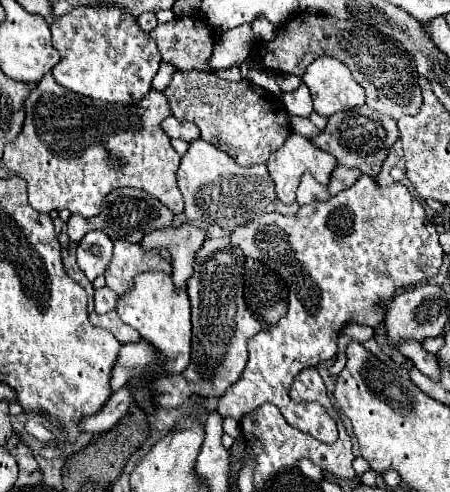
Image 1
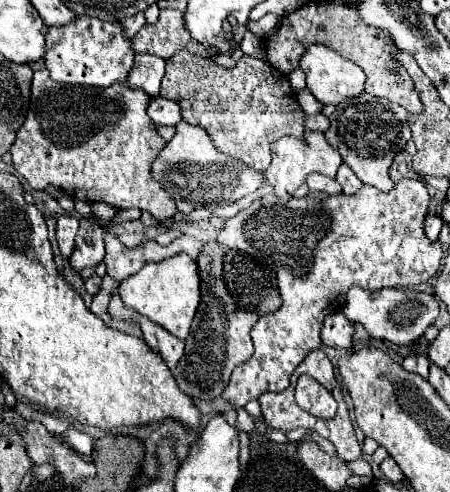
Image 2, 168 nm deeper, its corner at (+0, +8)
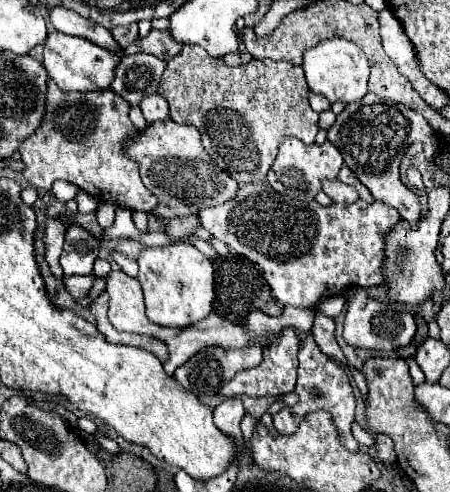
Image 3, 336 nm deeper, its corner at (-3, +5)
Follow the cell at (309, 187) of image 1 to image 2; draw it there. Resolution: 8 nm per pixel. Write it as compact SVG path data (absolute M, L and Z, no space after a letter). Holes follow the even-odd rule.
M309 174L305 182L311 192L325 192L325 194L339 194L341 192L341 186L337 184L337 180L327 178L323 174Z

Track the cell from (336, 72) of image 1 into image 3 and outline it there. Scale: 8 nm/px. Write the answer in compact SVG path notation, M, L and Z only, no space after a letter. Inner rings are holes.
M326 39L322 43L318 43L312 49L304 51L304 63L302 69L306 73L308 79L308 87L312 89L312 93L324 95L330 103L354 103L360 101L366 93L368 93L368 75L370 75L370 67L368 67L368 59L366 55L348 39Z

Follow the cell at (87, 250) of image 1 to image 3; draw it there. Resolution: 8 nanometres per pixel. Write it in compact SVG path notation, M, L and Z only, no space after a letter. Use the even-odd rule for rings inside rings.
M72 225L64 237L60 265L64 275L90 275L100 253L100 241L84 227Z

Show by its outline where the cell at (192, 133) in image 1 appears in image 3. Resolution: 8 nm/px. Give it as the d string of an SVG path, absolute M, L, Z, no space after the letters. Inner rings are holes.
M156 93L146 95L146 99L142 99L142 103L140 103L140 109L142 109L142 115L148 123L168 119L168 103L166 103L166 99L162 99Z

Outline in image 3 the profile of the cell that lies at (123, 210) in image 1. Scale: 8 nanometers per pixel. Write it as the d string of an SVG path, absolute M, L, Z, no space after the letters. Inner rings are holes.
M46 219L46 229L44 229L44 245L46 245L46 263L52 271L52 275L62 281L64 273L62 267L58 265L58 257L62 253L62 243L64 243L64 233L66 233L66 225L58 219Z

